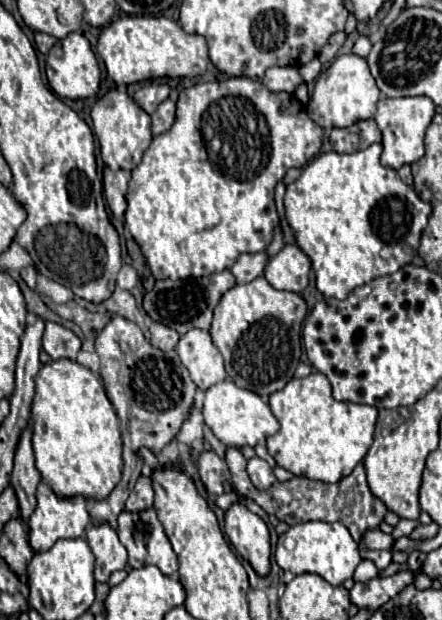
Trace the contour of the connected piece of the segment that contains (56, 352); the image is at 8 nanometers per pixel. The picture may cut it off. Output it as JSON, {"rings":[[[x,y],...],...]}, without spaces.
{"rings":[[[45,323],[43,349],[51,359],[75,359],[81,349],[81,339],[59,323]]]}

